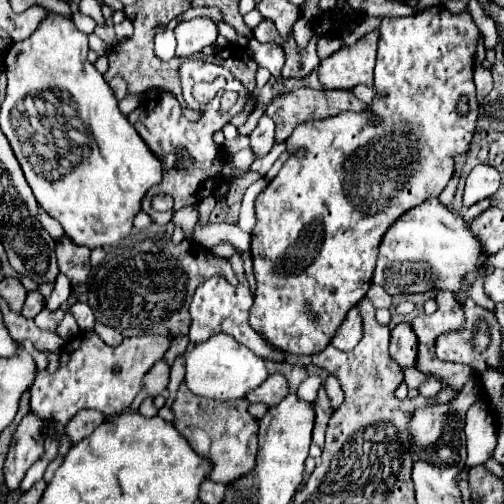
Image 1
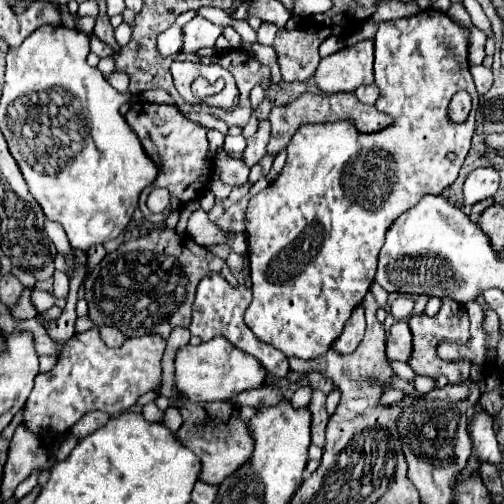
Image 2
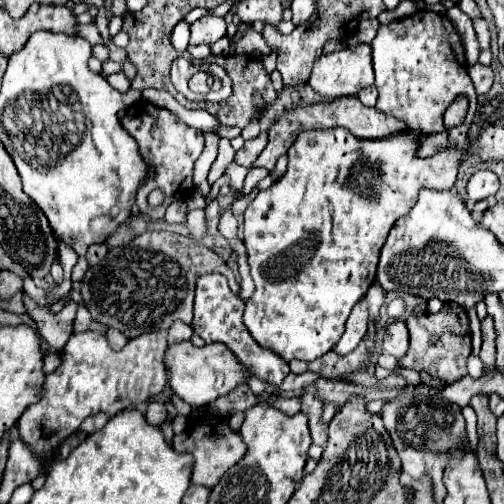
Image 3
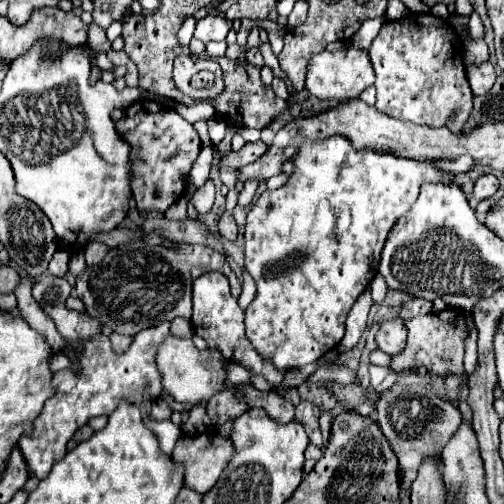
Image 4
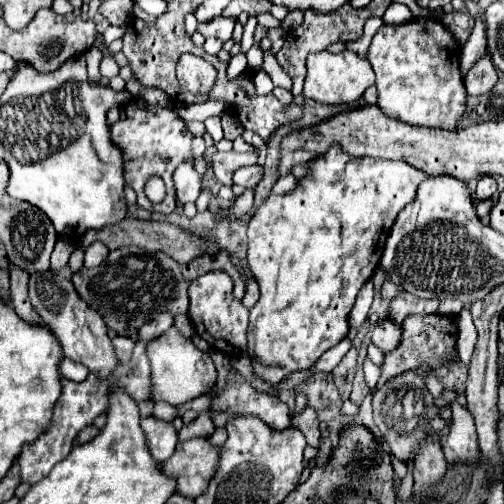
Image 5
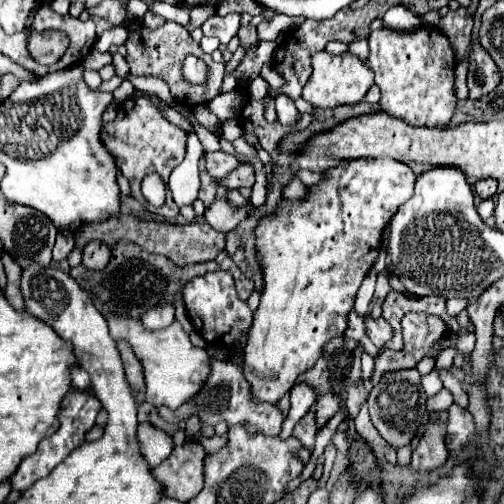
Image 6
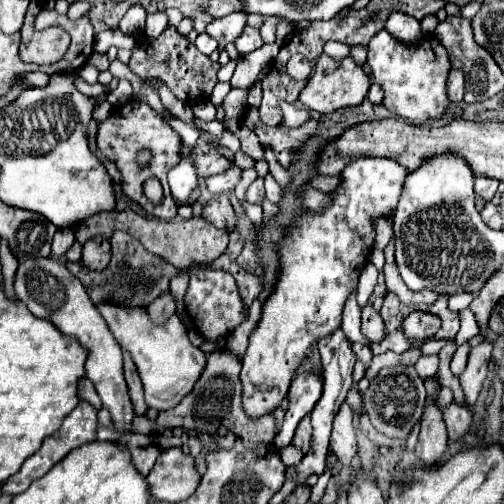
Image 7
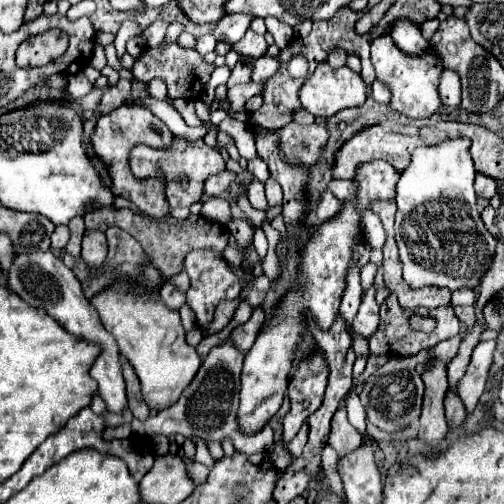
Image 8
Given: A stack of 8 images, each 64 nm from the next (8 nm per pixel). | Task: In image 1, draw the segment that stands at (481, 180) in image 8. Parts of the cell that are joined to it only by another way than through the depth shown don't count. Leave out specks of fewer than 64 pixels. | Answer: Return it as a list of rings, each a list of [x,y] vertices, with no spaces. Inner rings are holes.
[[[480,164],[476,166],[468,178],[466,178],[466,188],[464,188],[464,206],[472,206],[484,198],[490,198],[496,194],[500,186],[500,174],[496,168]]]

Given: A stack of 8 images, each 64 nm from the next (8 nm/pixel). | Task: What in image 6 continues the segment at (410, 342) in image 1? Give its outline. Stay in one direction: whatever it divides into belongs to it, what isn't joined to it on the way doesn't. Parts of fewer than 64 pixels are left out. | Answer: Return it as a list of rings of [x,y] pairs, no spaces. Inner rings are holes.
[[[368,314],[366,316],[366,334],[378,348],[384,348],[392,340],[392,326],[384,318],[372,320]]]

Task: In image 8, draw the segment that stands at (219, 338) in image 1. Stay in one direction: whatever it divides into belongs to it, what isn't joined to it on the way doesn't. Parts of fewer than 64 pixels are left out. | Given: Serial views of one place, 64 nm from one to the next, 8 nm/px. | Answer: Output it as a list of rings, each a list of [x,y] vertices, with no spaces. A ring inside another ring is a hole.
[[[104,292],[104,296],[96,296],[96,300],[90,302],[98,310],[104,328],[116,338],[120,354],[128,358],[140,378],[144,402],[158,412],[176,404],[202,366],[196,348],[186,342],[180,314],[160,304],[158,292],[152,292],[152,296],[120,296],[120,292]]]

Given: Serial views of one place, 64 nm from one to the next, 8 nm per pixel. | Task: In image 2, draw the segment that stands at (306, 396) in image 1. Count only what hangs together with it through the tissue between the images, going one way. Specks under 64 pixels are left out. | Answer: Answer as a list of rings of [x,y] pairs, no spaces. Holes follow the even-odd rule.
[[[310,384],[300,386],[300,388],[294,392],[294,396],[290,398],[290,402],[292,402],[296,408],[308,406],[308,404],[310,404],[310,400],[312,400],[312,392],[314,392],[314,388],[312,388]]]

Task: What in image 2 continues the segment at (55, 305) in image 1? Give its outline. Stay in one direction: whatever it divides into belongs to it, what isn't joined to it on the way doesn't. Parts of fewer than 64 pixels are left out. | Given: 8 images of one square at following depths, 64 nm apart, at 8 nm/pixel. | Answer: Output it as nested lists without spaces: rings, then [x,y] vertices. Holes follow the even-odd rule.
[[[54,272],[54,298],[66,298],[68,296],[68,284],[70,284],[70,278],[64,274],[64,272]]]

